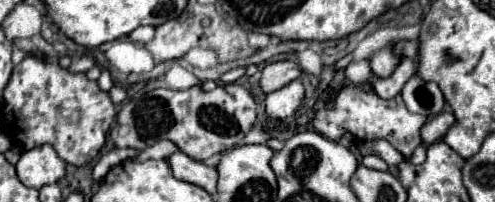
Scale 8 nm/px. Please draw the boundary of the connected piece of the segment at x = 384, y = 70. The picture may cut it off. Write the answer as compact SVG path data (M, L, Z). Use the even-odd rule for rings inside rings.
M386 47L386 49L382 49L370 57L372 69L378 77L388 77L394 71L394 67L398 65L398 61L400 61L400 57L392 53L392 47Z

